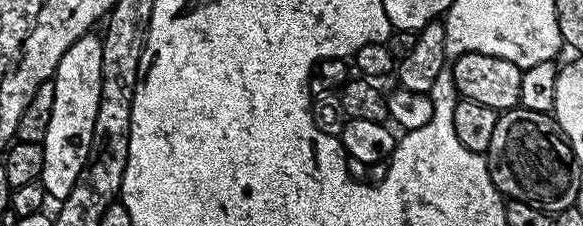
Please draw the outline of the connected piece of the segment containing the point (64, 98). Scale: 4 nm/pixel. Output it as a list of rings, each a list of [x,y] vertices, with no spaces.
[[[97,34],[80,37],[72,49],[60,57],[60,65],[54,74],[52,82],[56,89],[56,101],[52,101],[52,121],[48,121],[48,133],[42,142],[44,169],[40,180],[51,200],[61,201],[72,193],[72,185],[76,185],[76,177],[80,177],[86,164],[100,105],[101,52],[102,41]]]

